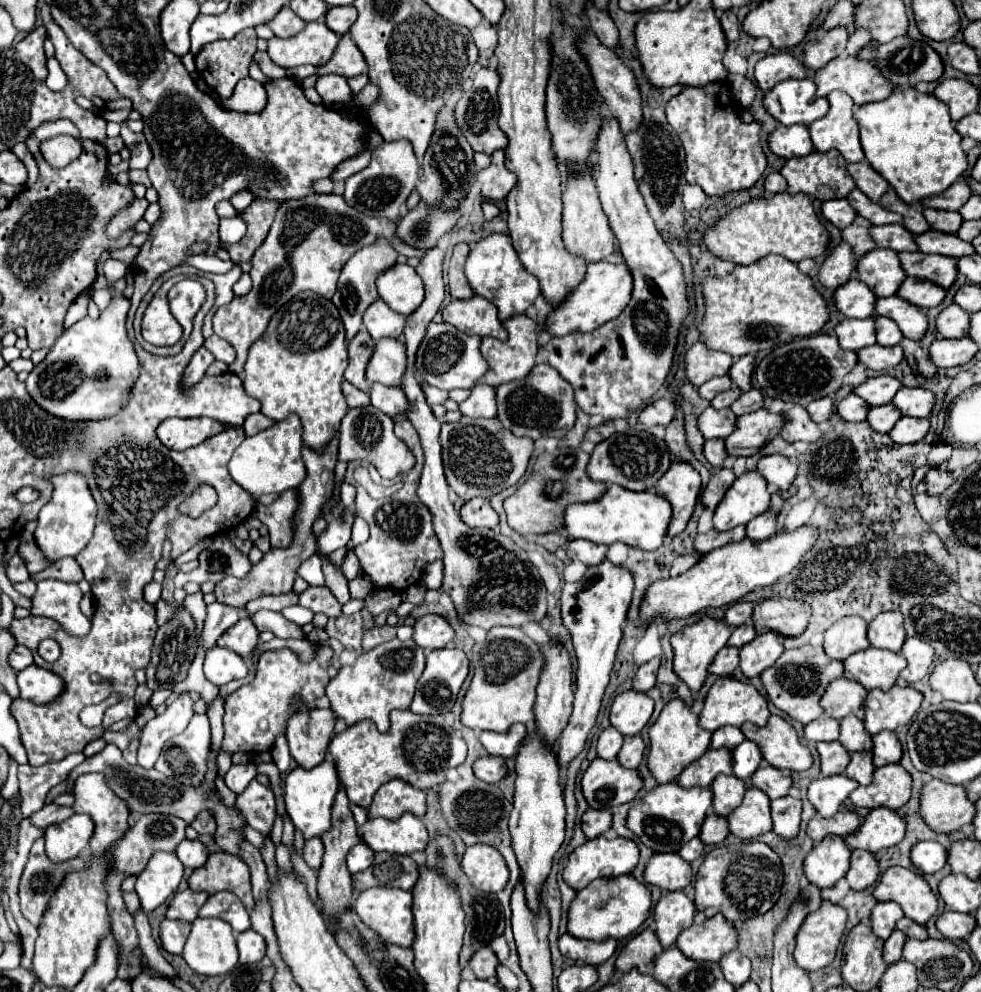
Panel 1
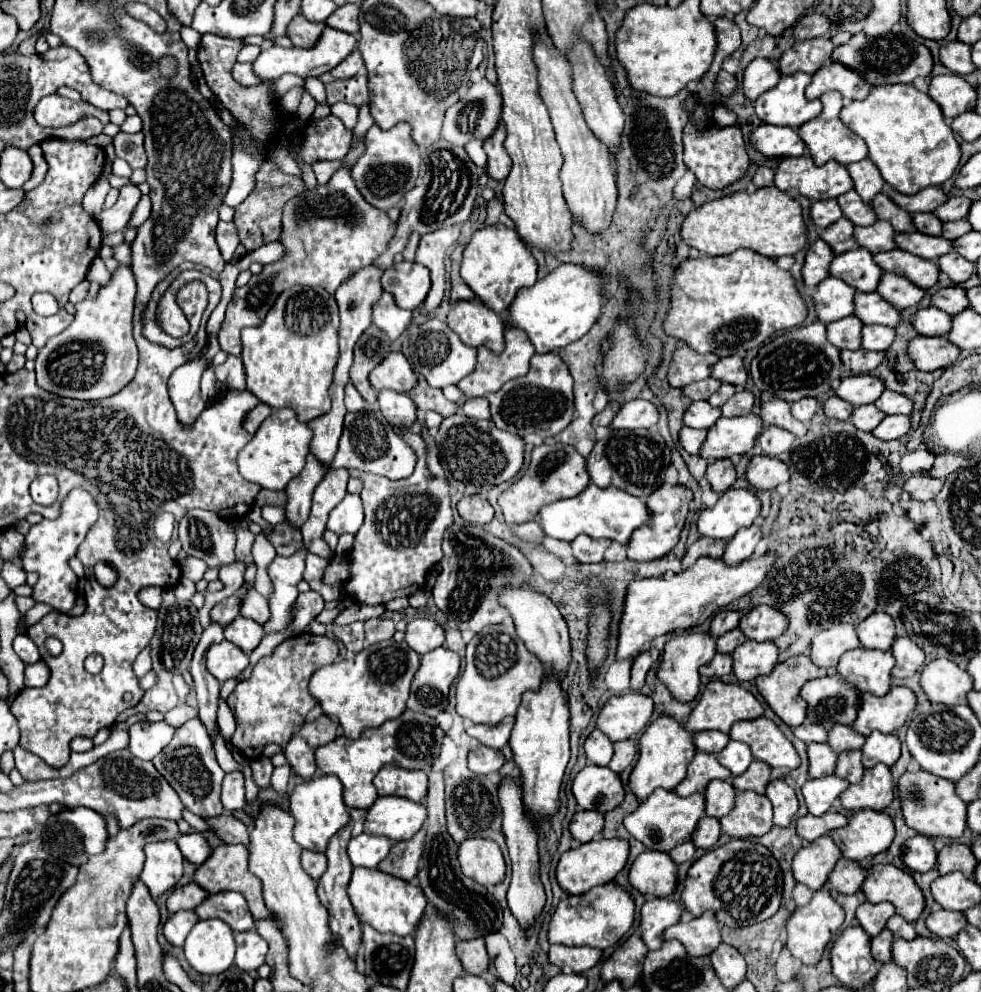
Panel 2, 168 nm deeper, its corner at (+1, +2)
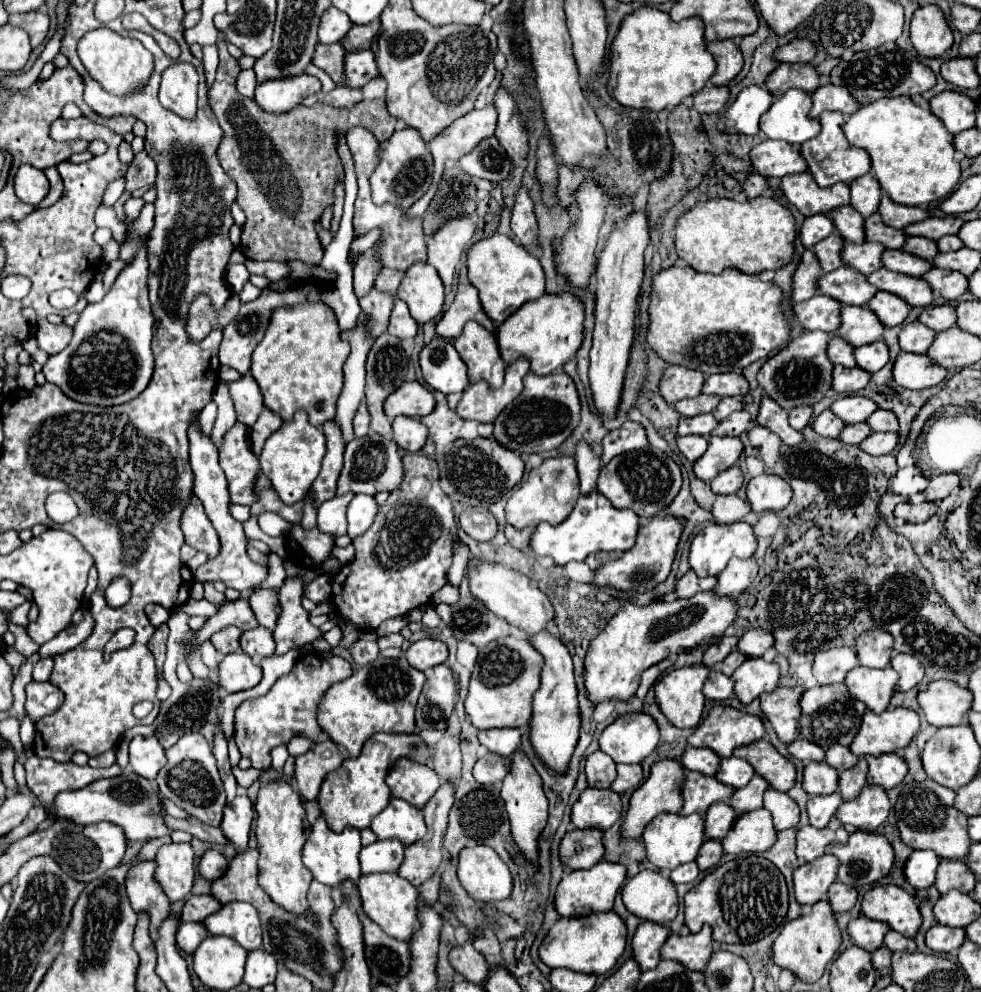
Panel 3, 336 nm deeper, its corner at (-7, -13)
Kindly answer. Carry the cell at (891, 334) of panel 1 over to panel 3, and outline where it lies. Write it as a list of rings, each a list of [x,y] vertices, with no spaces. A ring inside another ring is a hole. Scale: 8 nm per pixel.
[[[876,340],[872,344],[856,348],[854,356],[856,356],[858,366],[872,372],[872,374],[878,372],[880,368],[884,368],[886,362],[890,360],[890,352],[888,352],[888,346],[884,340]]]

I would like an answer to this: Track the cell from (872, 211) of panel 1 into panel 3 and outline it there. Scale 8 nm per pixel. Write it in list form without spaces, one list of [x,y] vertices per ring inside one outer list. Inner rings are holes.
[[[842,206],[842,208],[832,210],[830,218],[834,220],[834,226],[840,232],[840,236],[846,238],[848,242],[854,242],[854,244],[866,242],[864,218],[860,212],[854,212],[854,208],[850,206]]]

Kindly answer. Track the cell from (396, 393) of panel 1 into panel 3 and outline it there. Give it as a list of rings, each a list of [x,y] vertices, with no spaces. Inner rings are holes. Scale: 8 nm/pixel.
[[[396,416],[392,420],[394,440],[406,452],[418,452],[428,440],[428,428],[412,416]]]

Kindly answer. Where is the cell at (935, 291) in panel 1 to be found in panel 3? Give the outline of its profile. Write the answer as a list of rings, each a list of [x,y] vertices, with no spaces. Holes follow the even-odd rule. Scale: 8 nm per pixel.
[[[876,292],[876,296],[866,306],[882,320],[886,328],[900,326],[910,314],[910,304],[906,304],[904,300],[898,300],[898,296],[890,292]]]

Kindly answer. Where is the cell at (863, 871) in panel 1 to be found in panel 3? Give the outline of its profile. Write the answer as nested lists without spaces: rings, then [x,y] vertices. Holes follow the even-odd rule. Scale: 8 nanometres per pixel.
[[[838,880],[830,886],[828,890],[828,900],[832,904],[832,910],[838,912],[848,912],[854,908],[854,904],[858,902],[858,892],[856,888],[850,888],[848,884],[840,884]]]

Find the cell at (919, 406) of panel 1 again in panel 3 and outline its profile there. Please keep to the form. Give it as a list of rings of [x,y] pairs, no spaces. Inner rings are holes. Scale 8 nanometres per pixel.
[[[876,410],[868,420],[870,428],[874,432],[898,432],[900,424],[898,424],[898,416],[892,410]]]

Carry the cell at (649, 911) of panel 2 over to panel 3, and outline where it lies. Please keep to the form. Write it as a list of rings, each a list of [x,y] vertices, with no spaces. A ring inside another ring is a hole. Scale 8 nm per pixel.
[[[642,922],[632,938],[632,950],[634,958],[642,966],[642,970],[656,968],[660,962],[660,946],[668,940],[672,930],[664,924],[652,924],[652,922]]]

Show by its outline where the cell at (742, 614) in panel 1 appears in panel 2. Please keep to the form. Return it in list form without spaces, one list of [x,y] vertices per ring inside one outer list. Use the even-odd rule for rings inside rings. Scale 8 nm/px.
[[[720,611],[720,613],[716,613],[714,619],[712,619],[710,635],[712,635],[712,637],[720,637],[720,635],[732,631],[734,627],[738,627],[738,621],[740,621],[738,611]]]

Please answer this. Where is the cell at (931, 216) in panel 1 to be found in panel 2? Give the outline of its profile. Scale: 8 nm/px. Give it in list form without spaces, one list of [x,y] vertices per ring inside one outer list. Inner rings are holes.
[[[914,213],[912,223],[914,223],[916,231],[926,233],[926,235],[938,237],[942,233],[942,221],[938,221],[938,217],[934,217],[934,213]]]

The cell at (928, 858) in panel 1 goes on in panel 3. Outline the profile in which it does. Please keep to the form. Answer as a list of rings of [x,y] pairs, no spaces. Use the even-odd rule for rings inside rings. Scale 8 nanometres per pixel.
[[[914,850],[904,866],[904,876],[906,882],[916,888],[930,888],[936,880],[936,870],[938,870],[940,858],[936,856],[936,852],[926,852],[926,850]]]

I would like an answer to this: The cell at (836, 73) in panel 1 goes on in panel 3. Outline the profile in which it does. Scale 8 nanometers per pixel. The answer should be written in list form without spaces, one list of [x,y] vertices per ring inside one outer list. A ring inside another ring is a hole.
[[[824,84],[820,86],[814,94],[812,94],[814,106],[810,110],[812,118],[818,118],[824,110],[838,110],[844,114],[854,114],[858,110],[858,102],[854,102],[854,96],[850,96],[850,92],[846,92],[846,88],[834,86],[834,84]]]

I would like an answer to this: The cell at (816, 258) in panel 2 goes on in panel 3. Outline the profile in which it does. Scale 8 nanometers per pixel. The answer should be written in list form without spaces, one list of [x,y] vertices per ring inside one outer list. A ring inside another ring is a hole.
[[[806,250],[802,256],[802,262],[794,274],[794,302],[806,302],[810,296],[818,292],[818,276],[822,274],[822,268],[818,268],[818,258],[814,256],[814,250]]]

